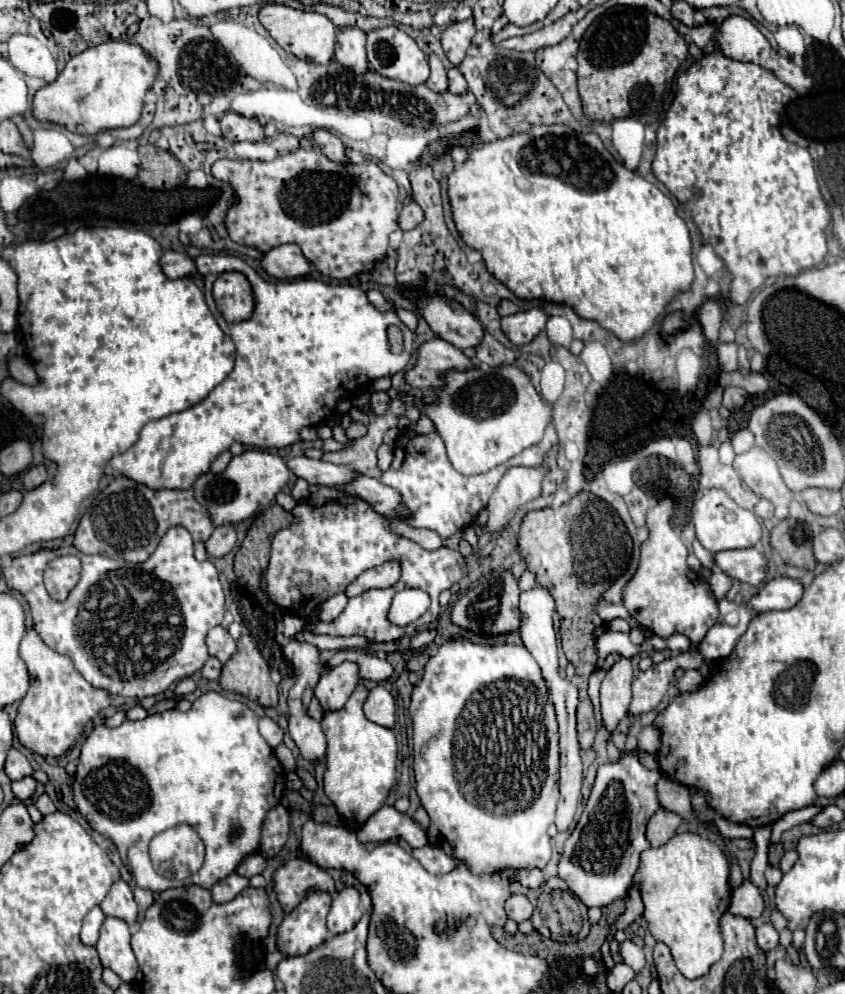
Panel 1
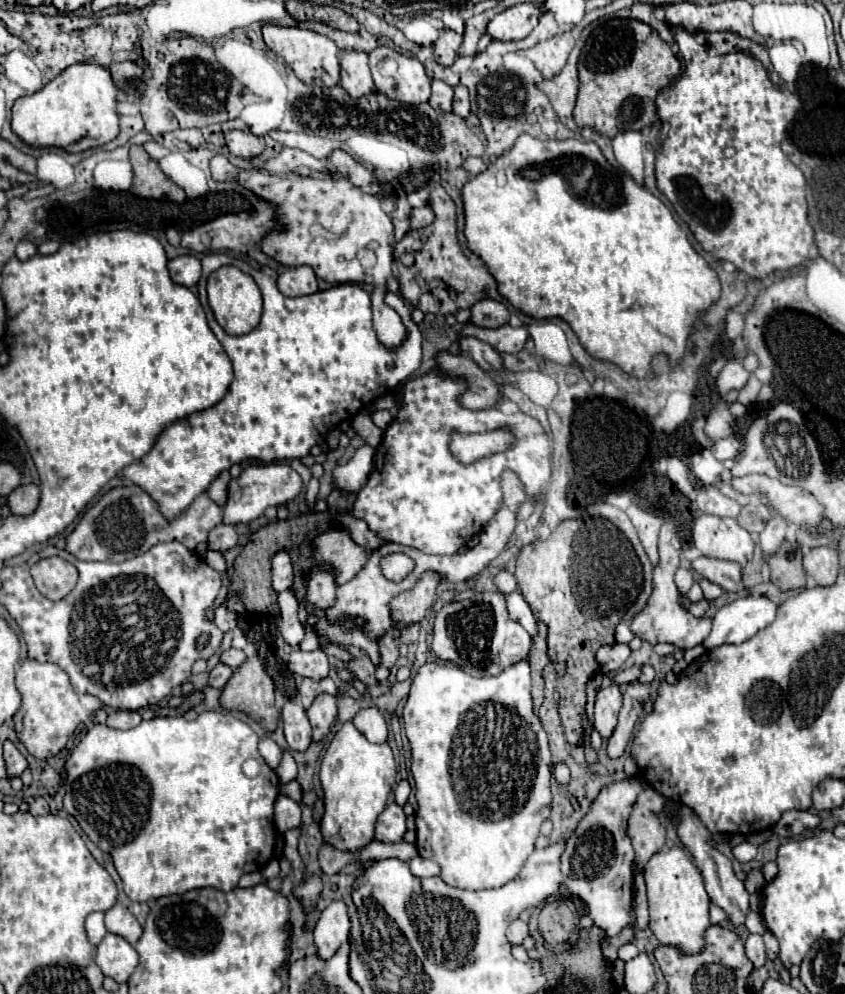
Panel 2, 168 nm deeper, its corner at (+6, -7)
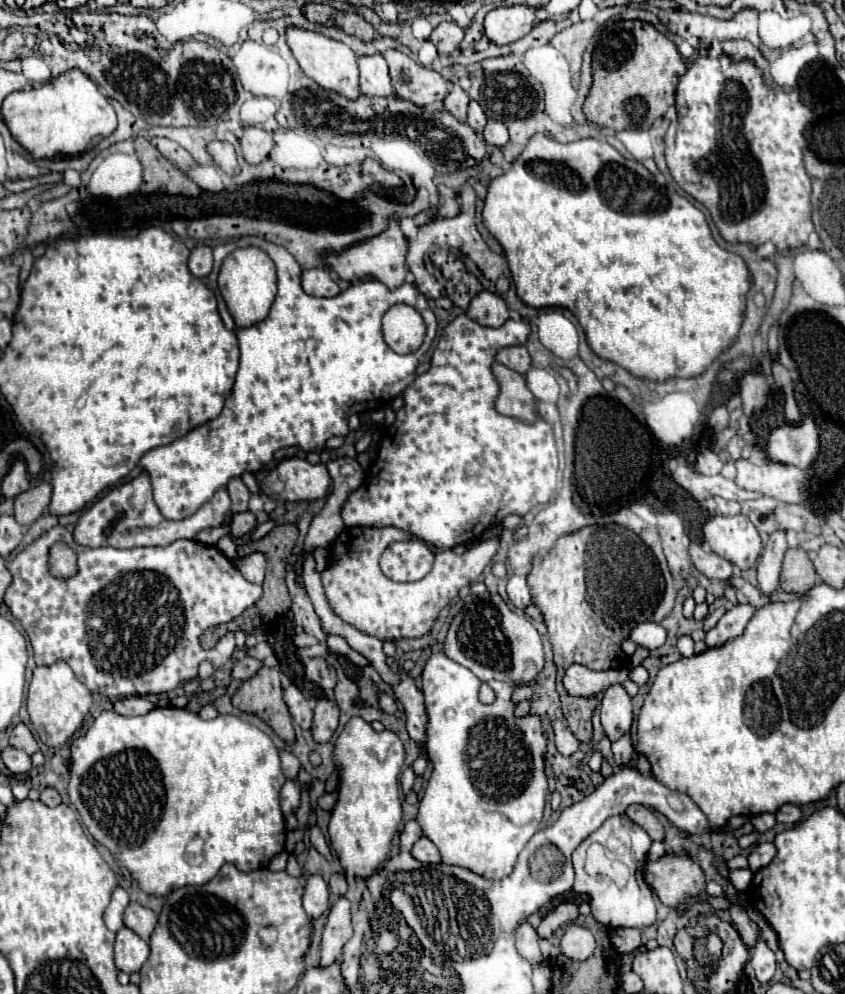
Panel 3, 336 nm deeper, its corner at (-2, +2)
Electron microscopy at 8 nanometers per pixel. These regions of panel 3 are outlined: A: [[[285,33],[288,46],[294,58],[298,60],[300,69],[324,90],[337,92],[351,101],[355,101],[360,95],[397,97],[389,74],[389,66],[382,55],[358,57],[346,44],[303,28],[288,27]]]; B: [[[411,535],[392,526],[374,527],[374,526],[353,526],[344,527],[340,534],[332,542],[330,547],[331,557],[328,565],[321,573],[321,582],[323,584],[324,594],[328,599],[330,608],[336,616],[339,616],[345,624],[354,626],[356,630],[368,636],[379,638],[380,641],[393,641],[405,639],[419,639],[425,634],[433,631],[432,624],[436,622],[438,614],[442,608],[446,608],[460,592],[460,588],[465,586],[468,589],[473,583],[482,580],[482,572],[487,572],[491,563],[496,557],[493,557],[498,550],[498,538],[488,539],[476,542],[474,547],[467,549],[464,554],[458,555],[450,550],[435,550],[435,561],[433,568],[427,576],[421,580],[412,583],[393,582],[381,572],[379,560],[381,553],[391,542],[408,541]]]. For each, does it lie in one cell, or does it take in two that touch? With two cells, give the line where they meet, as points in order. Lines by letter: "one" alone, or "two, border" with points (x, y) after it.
A: two, border (359, 57), (357, 65), (361, 94)
B: one

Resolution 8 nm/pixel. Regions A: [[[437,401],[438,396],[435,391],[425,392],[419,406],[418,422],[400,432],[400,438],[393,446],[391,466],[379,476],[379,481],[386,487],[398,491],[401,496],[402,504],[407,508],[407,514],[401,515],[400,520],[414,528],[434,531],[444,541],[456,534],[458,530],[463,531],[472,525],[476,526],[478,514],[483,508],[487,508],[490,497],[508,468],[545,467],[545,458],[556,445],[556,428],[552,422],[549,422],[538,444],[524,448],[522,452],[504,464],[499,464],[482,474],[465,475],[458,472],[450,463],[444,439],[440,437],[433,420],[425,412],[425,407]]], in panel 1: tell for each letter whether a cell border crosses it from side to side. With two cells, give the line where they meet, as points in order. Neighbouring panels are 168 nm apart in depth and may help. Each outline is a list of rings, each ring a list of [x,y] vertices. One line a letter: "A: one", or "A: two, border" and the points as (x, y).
A: one

